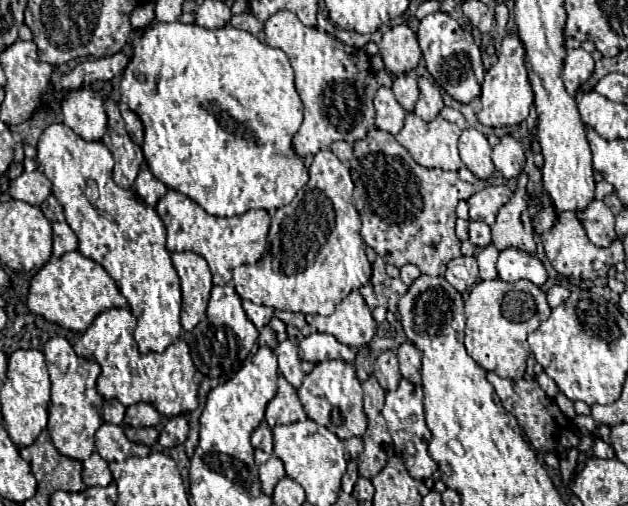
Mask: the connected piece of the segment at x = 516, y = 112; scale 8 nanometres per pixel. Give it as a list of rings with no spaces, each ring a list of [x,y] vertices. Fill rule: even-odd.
[[[511,32],[503,38],[497,64],[485,74],[483,86],[481,86],[481,110],[477,112],[477,118],[485,126],[517,126],[529,116],[529,108],[533,104],[533,90],[525,68],[525,46],[517,32]]]

